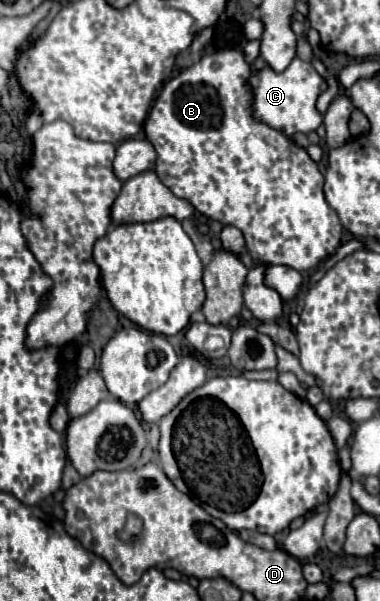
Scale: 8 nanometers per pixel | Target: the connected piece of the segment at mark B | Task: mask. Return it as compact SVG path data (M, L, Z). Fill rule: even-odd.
M220 50L202 56L198 64L186 68L162 88L144 124L146 138L158 154L156 172L178 198L190 200L198 212L222 224L240 228L254 260L290 266L300 272L310 270L338 250L342 224L338 214L326 202L322 190L324 176L316 162L304 148L296 146L292 138L254 118L250 76L252 68L242 52Z

